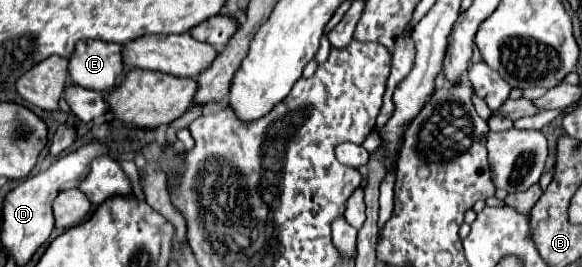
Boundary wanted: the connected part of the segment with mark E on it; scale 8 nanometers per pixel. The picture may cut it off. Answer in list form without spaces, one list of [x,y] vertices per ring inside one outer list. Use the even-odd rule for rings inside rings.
[[[87,40],[79,42],[69,60],[69,78],[89,90],[111,90],[123,74],[121,46],[113,42]]]

